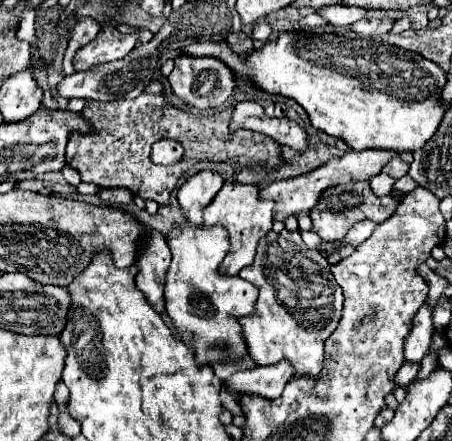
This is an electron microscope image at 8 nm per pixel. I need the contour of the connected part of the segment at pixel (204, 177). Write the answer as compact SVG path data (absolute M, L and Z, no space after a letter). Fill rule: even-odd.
M202 170L190 176L178 190L178 202L180 202L182 216L196 226L202 224L202 210L214 200L222 184L224 184L222 176L214 170Z

